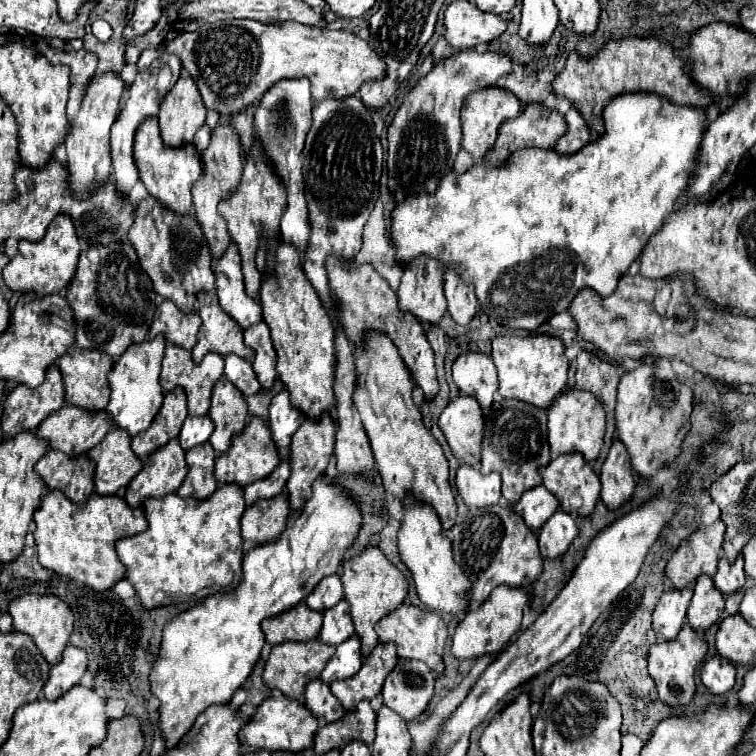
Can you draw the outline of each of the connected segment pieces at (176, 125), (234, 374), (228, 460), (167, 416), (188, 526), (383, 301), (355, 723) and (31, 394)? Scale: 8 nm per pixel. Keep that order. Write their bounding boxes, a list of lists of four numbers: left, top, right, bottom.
[[159,77,207,147],[225,355,261,395],[215,417,281,487],[131,387,187,459],[117,485,245,609],[327,255,439,399],[315,701,375,753],[1,365,65,437]]

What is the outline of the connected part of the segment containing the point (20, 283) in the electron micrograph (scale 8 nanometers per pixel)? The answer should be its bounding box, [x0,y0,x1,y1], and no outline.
[3,215,79,297]

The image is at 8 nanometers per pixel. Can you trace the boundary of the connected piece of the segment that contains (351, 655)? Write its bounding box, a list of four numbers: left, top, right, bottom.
[319,635,363,683]

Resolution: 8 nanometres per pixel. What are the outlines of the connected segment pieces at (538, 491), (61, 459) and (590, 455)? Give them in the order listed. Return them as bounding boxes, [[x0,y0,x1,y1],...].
[[513,485,559,531],[35,451,93,505],[547,389,605,461]]

